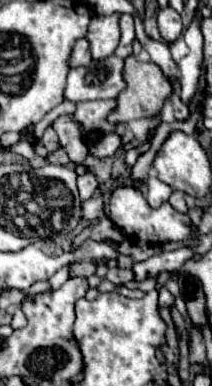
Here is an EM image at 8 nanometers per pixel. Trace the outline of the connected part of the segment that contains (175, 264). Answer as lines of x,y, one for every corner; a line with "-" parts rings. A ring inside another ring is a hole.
188,247
182,249
174,249
174,251
166,251
160,255
154,255
142,263
134,263
132,273
134,273
134,281
142,283
150,277
156,277
158,273
170,273
170,271
178,271
194,253

